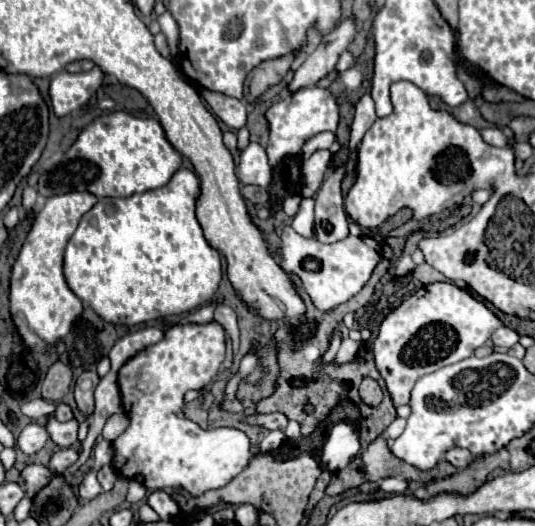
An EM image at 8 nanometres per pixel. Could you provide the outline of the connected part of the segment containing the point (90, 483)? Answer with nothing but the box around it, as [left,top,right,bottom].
[78,472,102,500]

